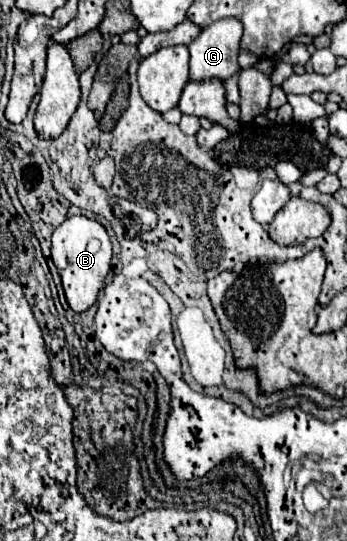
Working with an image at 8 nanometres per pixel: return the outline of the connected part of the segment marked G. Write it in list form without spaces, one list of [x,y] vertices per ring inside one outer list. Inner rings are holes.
[[[233,17],[219,19],[201,29],[199,37],[189,45],[189,81],[209,81],[209,79],[227,79],[239,71],[239,39],[241,39],[241,23]]]

